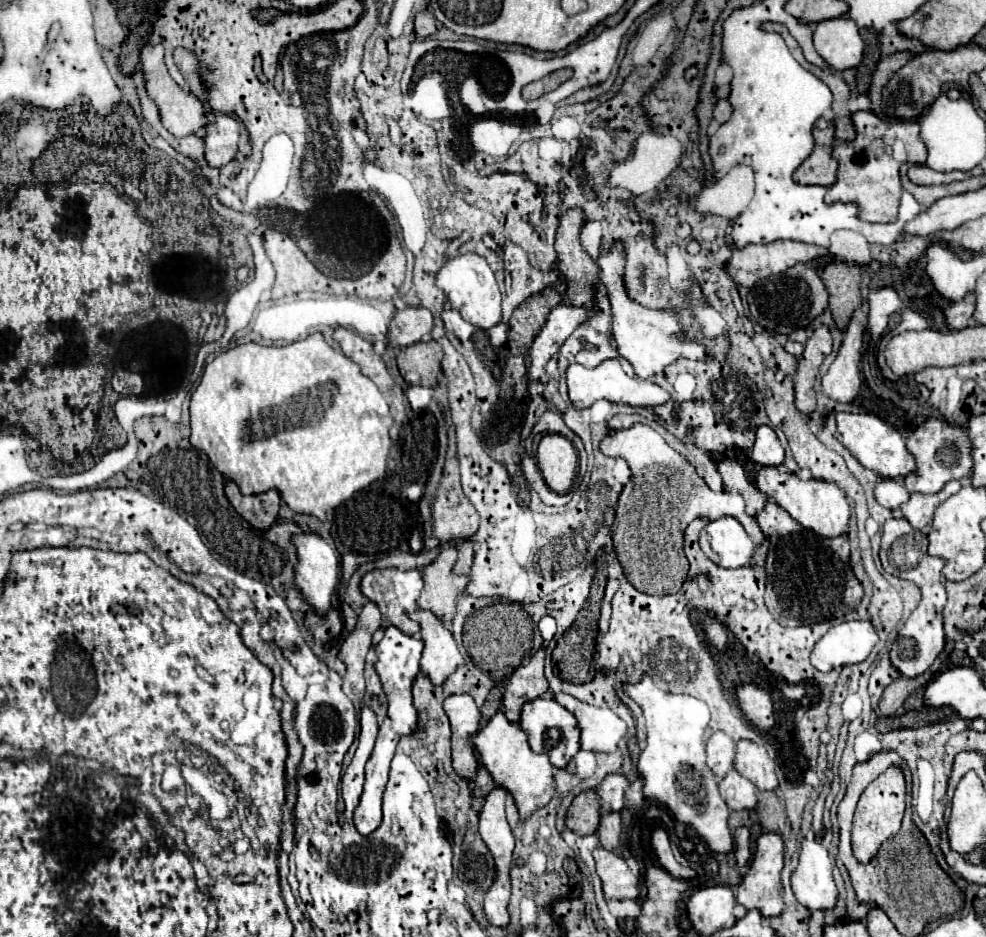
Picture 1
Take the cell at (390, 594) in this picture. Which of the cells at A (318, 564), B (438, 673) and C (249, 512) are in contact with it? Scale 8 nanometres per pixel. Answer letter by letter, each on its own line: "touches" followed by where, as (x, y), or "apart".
A: apart
B: touches (419, 626)
C: apart

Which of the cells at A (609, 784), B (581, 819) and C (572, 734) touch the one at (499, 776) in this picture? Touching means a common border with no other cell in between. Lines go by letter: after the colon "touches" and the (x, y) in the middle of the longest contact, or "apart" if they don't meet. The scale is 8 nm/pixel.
A: apart
B: apart
C: touches (533, 750)

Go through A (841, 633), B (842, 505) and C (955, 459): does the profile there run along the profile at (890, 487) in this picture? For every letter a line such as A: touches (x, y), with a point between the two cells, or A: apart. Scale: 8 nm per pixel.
A: apart
B: apart
C: touches (905, 486)

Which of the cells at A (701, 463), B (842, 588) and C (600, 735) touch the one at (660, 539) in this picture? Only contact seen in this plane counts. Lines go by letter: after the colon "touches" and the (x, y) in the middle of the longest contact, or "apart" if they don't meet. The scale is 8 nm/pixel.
A: touches (685, 458)
B: touches (761, 530)
C: apart

